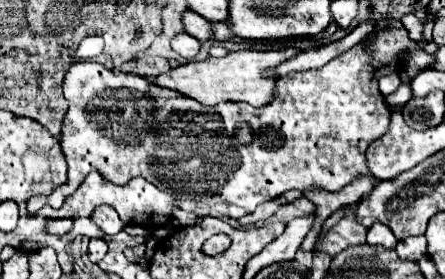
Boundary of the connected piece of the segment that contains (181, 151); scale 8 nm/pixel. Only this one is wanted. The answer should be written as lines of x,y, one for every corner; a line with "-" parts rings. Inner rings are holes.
391,28
391,30
381,30
375,40
373,40
373,54
365,54
361,46
353,46
351,50
339,54
337,58
333,58
331,62
327,62
325,66
317,68
317,70
307,70
307,72
291,72
283,78
277,80
275,84
275,98
273,102
269,102
267,106
263,108
253,108
249,104
235,104
235,102
223,102
223,104
217,104
217,106
211,106
211,108
205,108
203,104
187,98
187,96
181,96
177,94
175,90
167,90
167,88
161,88
161,86
155,86
149,82
149,78
143,78
143,76
137,76
137,74
123,74
123,72
113,72
113,70
107,70
105,66
93,62
93,78
89,74
89,62
77,62
71,66
71,70
65,74
65,80
63,80
63,94
69,102
69,110
65,114
65,122
63,122
63,138
61,138
61,148
63,148
63,154
67,158
67,164
69,164
69,180
65,186
59,186
51,196
33,196
29,202
27,202
27,212
29,216
37,214
39,208
43,206
51,206
51,208
61,208
63,204
63,198
67,194
73,194
79,184
85,180
85,176
93,170
97,170
105,180
113,182
113,184
125,184
129,182
131,178
135,176
143,176
145,180
153,182
157,188
165,190
167,192
167,186
171,190
183,190
183,192
195,192
195,194
219,194
223,196
223,202
227,204
235,204
235,206
241,206
245,208
249,214
255,212
255,208
261,204
261,202
267,202
267,200
273,200
277,196
281,196
283,192
291,190
291,188
297,188
297,190
313,190
313,188
323,188
323,190
329,190
329,192
337,192
341,190
343,186
347,186
351,180
355,180
357,176
361,174
369,174
367,170
367,164
365,164
365,150
369,148
369,144
377,138
381,138
387,130
389,130
389,118
391,118
391,112
385,104
385,98
381,96
379,92
379,86
377,86
377,80
385,74
391,74
391,72
399,72
401,68
401,54
411,48
411,46
417,46
415,42
411,42
409,34
405,28
-
149,98
153,100
153,120
149,120

